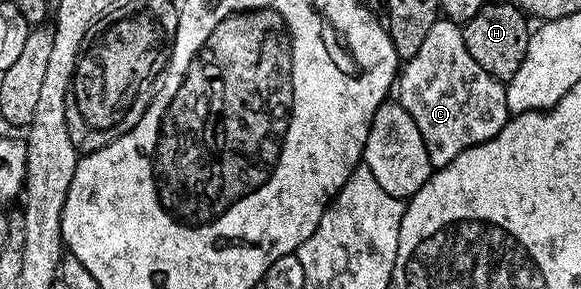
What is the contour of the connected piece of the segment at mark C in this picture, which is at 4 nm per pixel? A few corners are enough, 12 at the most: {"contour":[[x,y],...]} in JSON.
{"contour":[[440,17],[397,79],[432,168],[507,124],[506,86]]}

